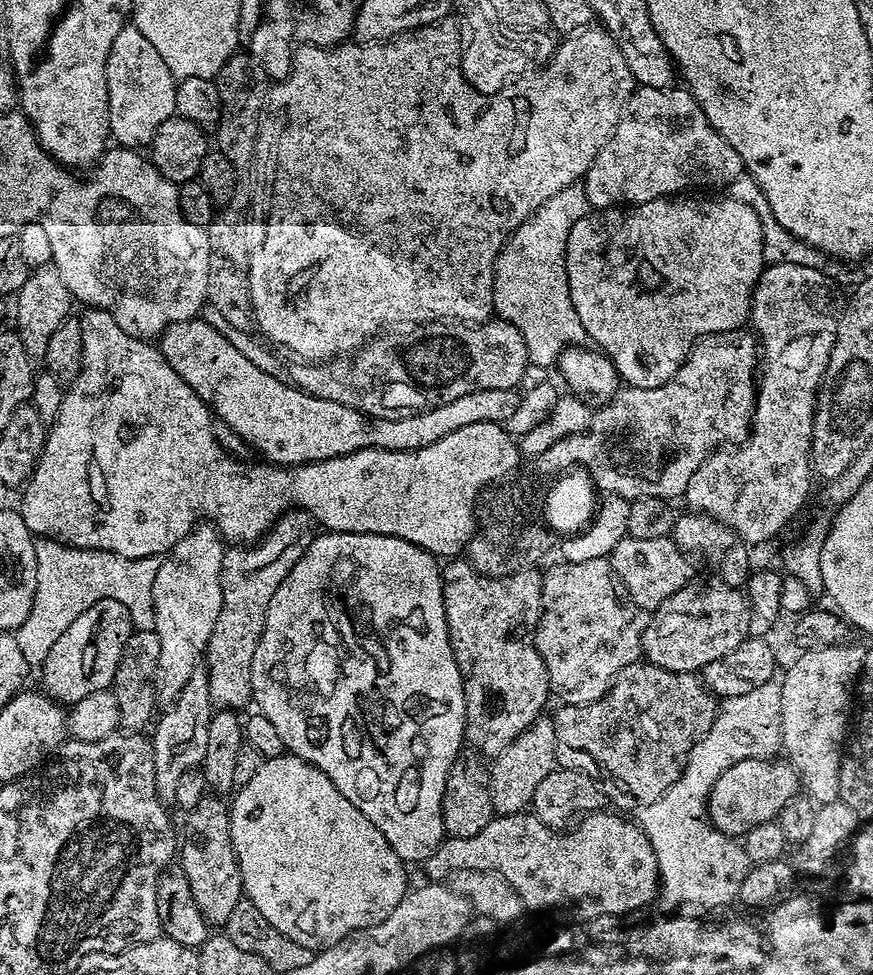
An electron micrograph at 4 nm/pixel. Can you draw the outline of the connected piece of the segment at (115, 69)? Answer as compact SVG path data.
M129 22L122 30L118 30L118 38L114 38L114 46L110 46L110 54L106 58L106 90L110 102L110 122L108 131L111 139L121 148L137 150L151 145L154 134L162 122L176 115L177 81L170 74L170 66L162 62L162 54L154 50L154 45L147 40L146 34L138 30L135 24Z

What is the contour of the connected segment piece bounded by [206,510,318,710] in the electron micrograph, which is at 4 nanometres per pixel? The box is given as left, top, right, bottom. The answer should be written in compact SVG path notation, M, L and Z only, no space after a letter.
M289 510L279 516L269 532L255 544L232 546L225 551L222 558L222 614L218 614L218 622L214 622L214 634L210 634L206 653L210 698L217 709L241 710L240 708L250 704L252 700L250 666L254 662L254 650L258 646L258 638L262 638L262 630L266 626L266 610L270 610L270 598L274 598L278 586L286 582L286 574L294 570L298 558L306 554L310 542L318 535L317 528L316 520L309 512Z

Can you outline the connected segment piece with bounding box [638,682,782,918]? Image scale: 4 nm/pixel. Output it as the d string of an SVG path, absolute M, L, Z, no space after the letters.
M779 683L758 686L758 690L750 690L750 694L724 700L719 705L710 730L688 755L684 772L678 778L678 782L674 782L674 786L670 786L670 790L666 790L666 794L662 794L658 802L650 802L650 806L639 809L640 829L646 834L650 846L654 846L660 871L658 904L665 908L665 913L704 918L712 914L708 912L714 911L715 908L724 908L731 900L735 901L739 897L740 887L748 873L750 861L743 843L719 832L708 819L708 795L714 782L718 782L718 778L726 774L726 770L730 770L734 762L772 758L781 751L781 748Z

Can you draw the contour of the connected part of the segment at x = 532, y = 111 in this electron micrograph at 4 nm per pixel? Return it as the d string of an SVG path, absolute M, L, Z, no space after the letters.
M445 18L436 24L427 24L424 28L416 28L412 32L405 32L402 36L393 36L391 40L381 40L374 44L362 44L359 42L341 42L332 47L324 47L319 44L301 44L292 53L292 71L288 73L286 79L271 85L268 93L268 102L264 109L264 114L260 122L260 136L256 139L256 159L254 161L254 199L252 211L250 213L250 231L248 233L248 249L250 250L250 298L252 299L252 315L255 327L260 328L260 332L265 336L267 343L272 346L281 344L304 362L323 362L334 360L345 354L351 354L363 344L368 343L369 339L381 330L389 326L396 326L401 320L401 325L419 326L429 322L467 322L470 324L482 324L486 320L493 319L494 309L494 278L496 277L496 259L498 254L504 249L504 243L508 241L512 231L546 198L554 198L558 190L566 190L566 186L583 181L586 170L598 158L598 150L610 142L610 134L614 134L614 126L618 126L618 118L622 118L622 110L630 98L630 94L638 86L630 74L630 66L626 66L626 58L622 58L622 50L614 42L614 38L604 29L603 26L589 26L581 31L571 33L556 48L556 53L552 56L552 61L541 70L537 76L533 74L525 75L523 80L515 80L506 90L498 90L498 94L487 96L474 86L464 76L464 71L460 68L460 54L462 51L462 28L452 21L452 18Z

